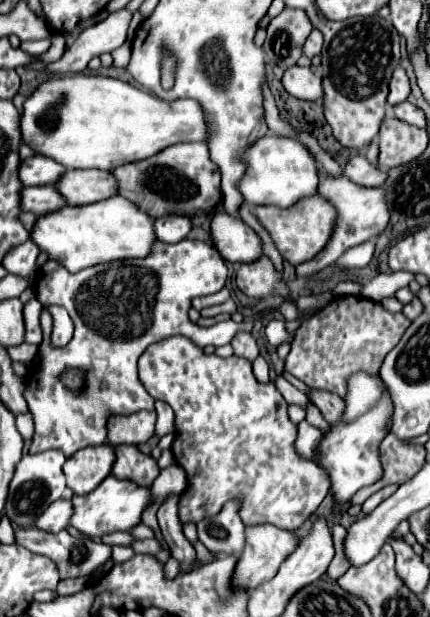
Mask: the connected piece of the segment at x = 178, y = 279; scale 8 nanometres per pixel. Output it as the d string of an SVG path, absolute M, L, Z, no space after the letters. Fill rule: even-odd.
M184 239L180 243L168 245L168 243L156 243L152 253L144 259L124 259L124 261L112 261L88 267L80 273L68 273L64 265L58 261L48 261L40 267L38 279L36 279L36 297L44 305L40 323L44 341L40 343L40 365L34 373L28 373L28 385L26 385L26 401L30 407L30 413L34 417L34 439L30 445L30 453L40 453L48 449L60 449L66 457L72 457L76 451L84 447L94 447L100 443L106 443L106 419L114 413L136 413L142 409L154 409L154 399L146 393L145 387L138 377L138 359L148 349L148 345L164 341L174 335L188 337L198 347L206 345L228 345L232 337L238 331L251 332L254 325L249 322L234 323L224 321L212 327L200 327L188 319L188 309L194 297L198 295L210 295L218 293L226 285L228 269L220 253L210 247L204 241ZM48 305L62 305L70 313L74 321L74 337L66 347L52 347L50 335L52 335L52 315L48 315ZM64 367L82 367L86 369L86 389L80 395L68 393L68 389L60 383L60 373Z

